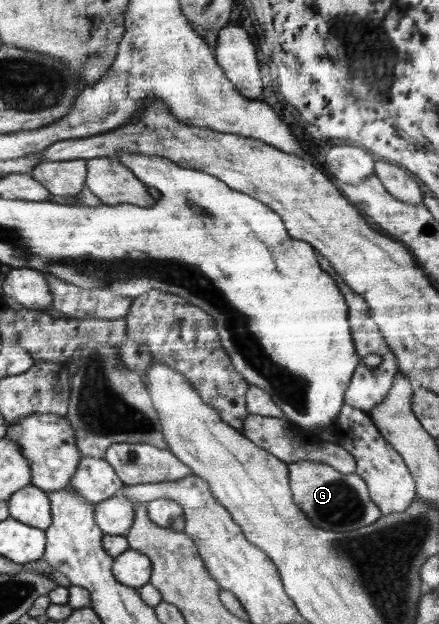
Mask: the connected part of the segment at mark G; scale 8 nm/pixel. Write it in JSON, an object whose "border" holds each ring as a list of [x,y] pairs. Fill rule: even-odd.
{"border":[[[311,461],[288,463],[288,469],[293,500],[317,528],[345,533],[369,526],[382,515],[357,473],[343,474],[332,466]]]}

